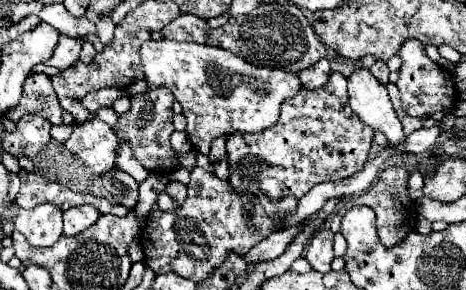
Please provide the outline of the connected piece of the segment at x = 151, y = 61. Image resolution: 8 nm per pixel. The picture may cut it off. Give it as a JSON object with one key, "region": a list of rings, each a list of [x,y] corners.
{"region":[[[159,39],[143,43],[141,59],[149,87],[167,87],[173,93],[173,97],[183,105],[183,115],[187,117],[187,135],[199,153],[207,153],[211,149],[211,141],[219,135],[231,135],[235,131],[257,133],[275,125],[279,119],[281,103],[295,97],[297,91],[301,89],[301,81],[295,73],[255,67],[231,51],[211,45]]]}

